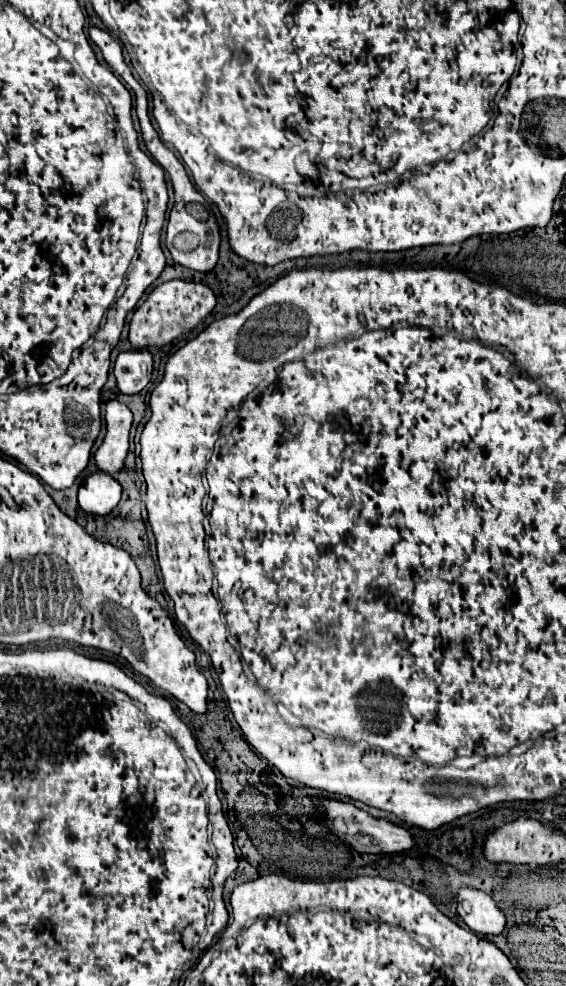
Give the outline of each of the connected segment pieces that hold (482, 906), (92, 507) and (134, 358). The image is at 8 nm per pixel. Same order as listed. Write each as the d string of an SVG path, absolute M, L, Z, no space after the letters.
M462 886L456 896L458 914L468 924L468 928L480 936L496 936L504 930L506 918L496 906L496 902L482 890Z
M94 472L84 478L78 488L78 504L88 514L110 514L120 502L120 484L104 472Z
M148 350L120 352L114 364L114 376L122 394L138 394L152 378L152 356Z

